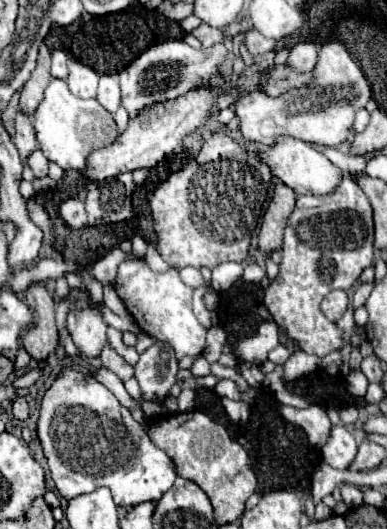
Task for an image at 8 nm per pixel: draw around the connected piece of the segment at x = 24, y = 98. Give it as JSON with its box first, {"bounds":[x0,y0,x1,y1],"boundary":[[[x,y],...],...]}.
{"bounds":[20,44,52,116],"boundary":[[[42,44],[40,54],[38,54],[38,64],[20,94],[20,110],[24,114],[32,116],[36,112],[50,80],[52,80],[52,76],[50,76],[50,50],[46,48],[46,44]]]}

